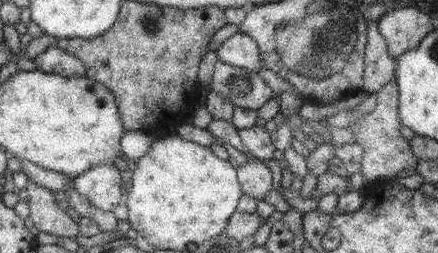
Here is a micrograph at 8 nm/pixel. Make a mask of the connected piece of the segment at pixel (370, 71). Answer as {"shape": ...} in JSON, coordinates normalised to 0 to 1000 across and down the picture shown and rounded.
{"shape":[[[856,91],[840,99],[824,356],[845,368],[863,360],[897,308],[900,277],[902,233],[886,217],[881,170]]]}

